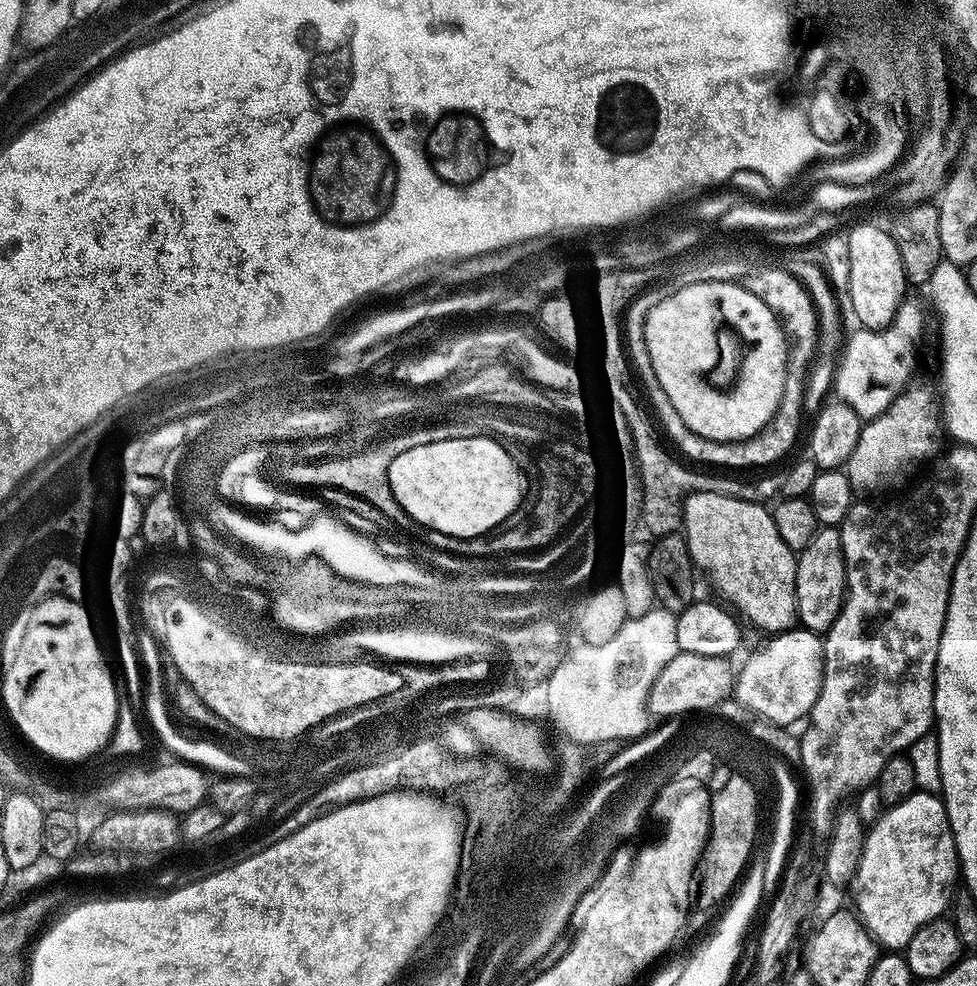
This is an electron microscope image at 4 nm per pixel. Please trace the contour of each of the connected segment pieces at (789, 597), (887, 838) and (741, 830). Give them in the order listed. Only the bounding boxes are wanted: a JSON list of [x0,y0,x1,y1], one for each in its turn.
[[682,492,798,634],[854,790,960,950],[694,780,759,909]]

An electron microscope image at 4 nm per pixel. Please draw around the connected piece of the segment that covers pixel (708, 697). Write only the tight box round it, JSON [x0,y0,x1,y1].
[648,651,736,718]

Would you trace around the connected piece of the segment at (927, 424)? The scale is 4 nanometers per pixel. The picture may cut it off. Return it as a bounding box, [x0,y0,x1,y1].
[846,386,942,493]

